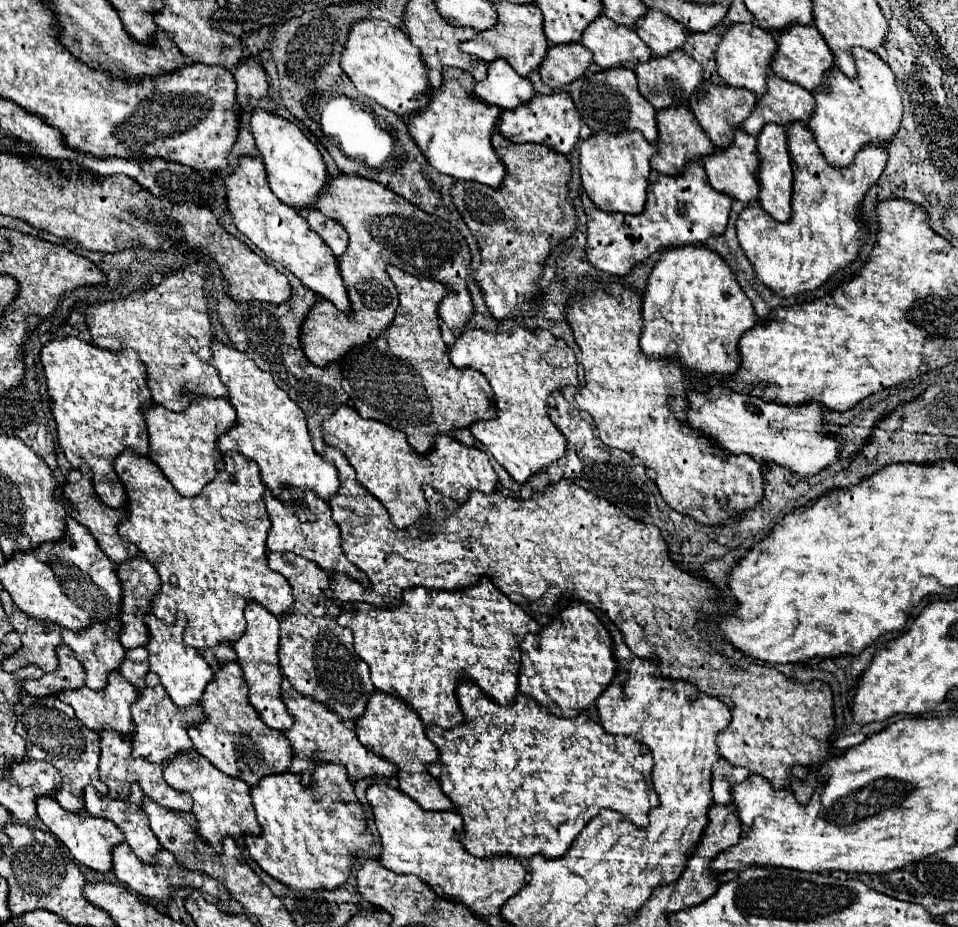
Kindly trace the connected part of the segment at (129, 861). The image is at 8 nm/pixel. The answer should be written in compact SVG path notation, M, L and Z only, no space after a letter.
M120 842L112 850L112 872L130 890L166 902L170 898L170 880L166 868L142 862L126 842Z

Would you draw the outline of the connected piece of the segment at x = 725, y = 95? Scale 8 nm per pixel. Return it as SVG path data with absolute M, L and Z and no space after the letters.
M704 80L704 84L700 86L700 92L696 92L696 96L692 96L692 100L690 100L690 108L692 108L698 124L702 126L702 130L708 134L708 138L718 148L726 148L732 144L732 130L738 128L742 124L742 120L754 110L754 104L756 104L756 96L750 90L732 88L732 86L724 86L724 84L712 84L710 80Z

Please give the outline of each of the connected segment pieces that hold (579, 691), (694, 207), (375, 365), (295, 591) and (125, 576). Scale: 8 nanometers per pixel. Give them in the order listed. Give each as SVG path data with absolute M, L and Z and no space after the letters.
M572 600L538 634L526 634L520 652L518 690L560 716L576 716L588 710L616 676L612 638L598 616L578 600Z
M696 160L688 162L684 172L676 176L664 176L652 170L646 206L640 214L610 214L596 206L586 208L588 262L602 272L624 276L642 266L656 250L700 244L710 236L724 234L730 206L732 198L710 186L702 164Z
M388 266L388 276L398 288L398 310L388 326L388 330L380 332L380 336L368 344L360 344L352 348L340 362L342 370L342 386L344 392L350 396L350 406L362 416L372 418L378 422L388 424L390 428L402 430L408 438L408 444L418 452L426 454L432 448L436 434L450 434L458 428L468 428L476 420L488 420L494 416L494 404L492 404L492 390L488 380L474 368L458 370L452 366L448 358L448 348L440 336L438 326L438 314L436 306L440 298L446 294L446 288L440 286L440 282L428 280L428 278L416 278L396 266Z
M268 552L268 566L274 572L280 572L288 584L292 586L292 596L294 596L294 610L290 614L286 614L284 618L280 618L280 668L282 674L292 682L292 686L296 690L300 690L302 694L312 696L314 700L326 704L330 710L336 710L336 714L340 718L350 718L350 720L358 720L364 714L368 696L374 692L374 686L370 682L370 670L368 666L362 662L362 658L356 654L354 644L352 644L352 632L348 628L338 626L336 618L340 614L340 602L338 600L330 600L324 596L324 588L330 586L330 576L316 566L316 562L310 562L302 556L296 554L288 554L288 552Z
M132 558L132 560L124 560L120 564L114 564L114 570L118 574L118 580L122 584L122 608L120 608L120 644L128 650L128 648L138 648L138 646L146 646L148 642L148 632L144 626L144 614L150 610L150 600L154 598L154 594L158 592L158 584L160 584L160 576L156 574L156 568L146 560L146 558Z

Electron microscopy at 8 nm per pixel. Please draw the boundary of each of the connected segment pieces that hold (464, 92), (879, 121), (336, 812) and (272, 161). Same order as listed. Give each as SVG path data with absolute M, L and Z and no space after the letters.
M446 66L442 68L442 74L442 86L430 88L430 100L424 110L414 112L406 120L408 134L422 150L428 164L438 172L448 174L456 180L474 180L496 188L504 180L504 166L498 160L496 152L492 152L490 136L502 110L492 104L480 102L472 94L474 78L468 72Z
M860 46L852 48L852 56L856 62L856 80L850 80L838 68L834 68L824 74L826 82L812 94L816 108L808 120L808 128L812 130L816 144L824 152L826 160L834 166L852 164L856 152L864 144L888 144L892 134L896 134L900 128L902 118L900 90L896 90L894 74L886 62L876 52Z
M322 762L312 772L312 784L302 786L300 774L284 772L284 774L272 774L264 776L264 780L250 788L252 804L258 816L258 822L262 826L262 832L258 836L244 834L246 850L250 852L250 858L274 880L292 886L294 890L334 890L336 886L344 884L350 874L352 864L352 852L354 850L366 850L372 846L372 836L366 830L366 816L364 810L352 790L352 784L348 782L348 774L340 762Z
M254 108L250 116L250 132L254 136L256 148L262 156L266 168L266 180L272 192L288 206L296 210L312 208L316 202L316 194L326 186L328 172L318 148L288 120L278 114Z

